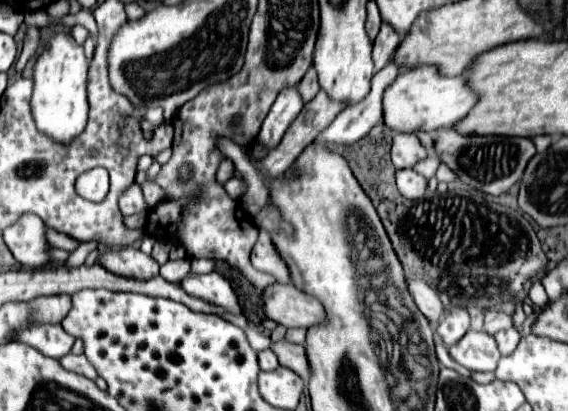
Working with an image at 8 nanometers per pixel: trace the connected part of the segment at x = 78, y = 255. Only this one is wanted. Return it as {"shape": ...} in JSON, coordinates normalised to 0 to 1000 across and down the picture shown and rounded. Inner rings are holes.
{"shape":[[[160,586],[160,591],[146,591],[136,611],[129,611],[125,616],[125,625],[111,640],[114,650],[143,650],[146,645],[146,635],[150,635],[150,625],[153,625],[153,616],[157,611],[164,611],[171,601],[171,591],[167,586]]]}

